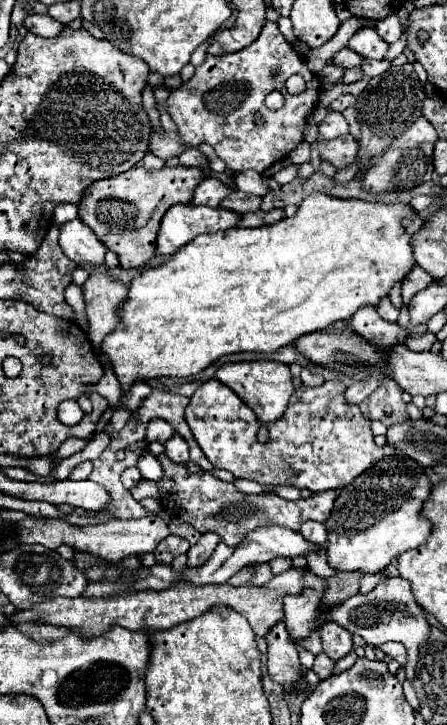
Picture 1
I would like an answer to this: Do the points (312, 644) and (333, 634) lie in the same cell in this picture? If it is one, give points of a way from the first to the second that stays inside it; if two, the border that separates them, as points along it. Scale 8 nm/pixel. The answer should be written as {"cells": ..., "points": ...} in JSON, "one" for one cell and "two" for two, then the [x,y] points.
{"cells":"two","points":[[319,630],[321,635],[321,644],[323,647],[323,652]]}

